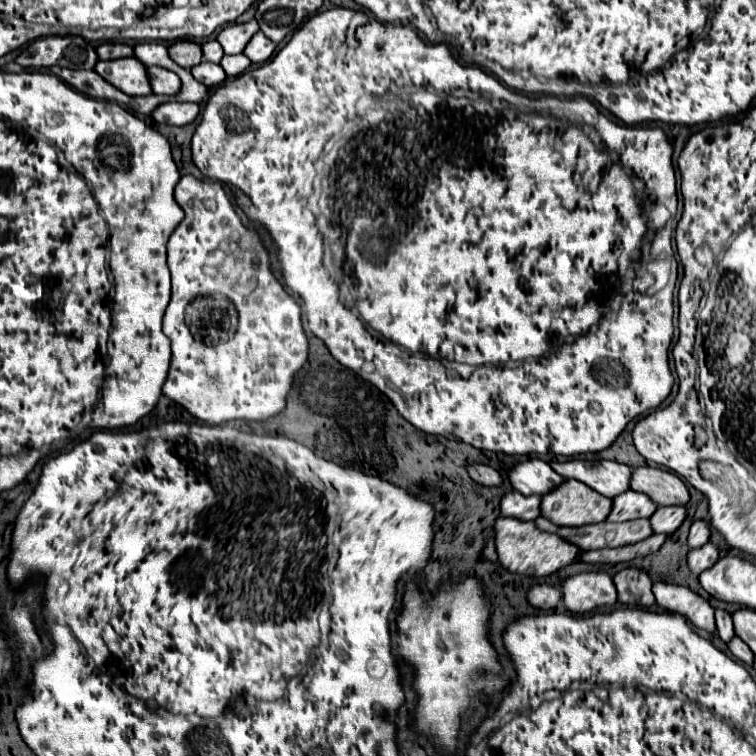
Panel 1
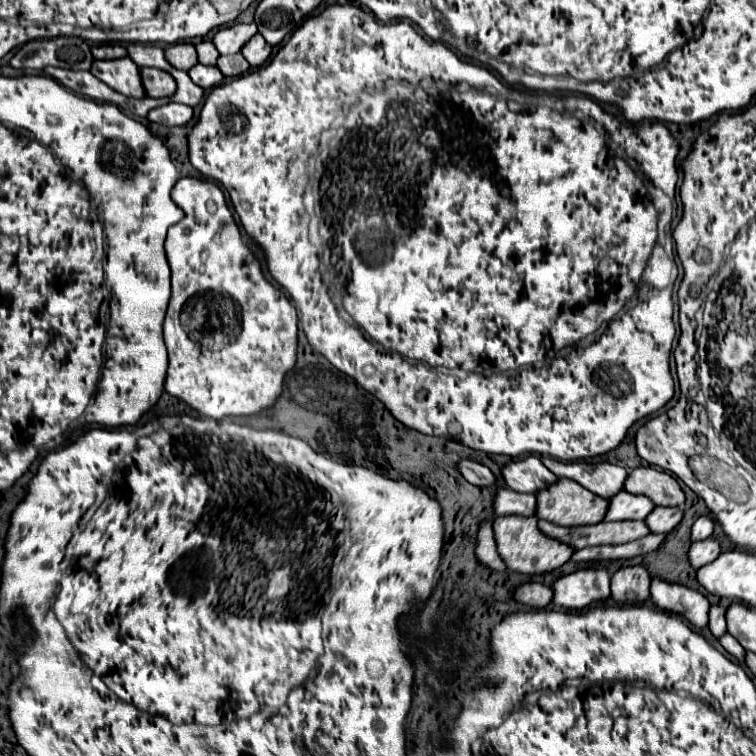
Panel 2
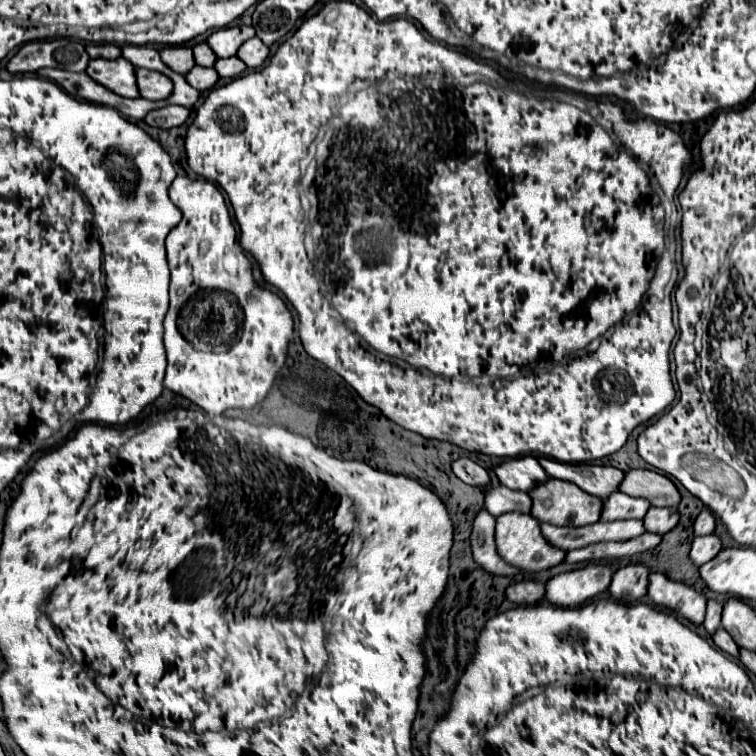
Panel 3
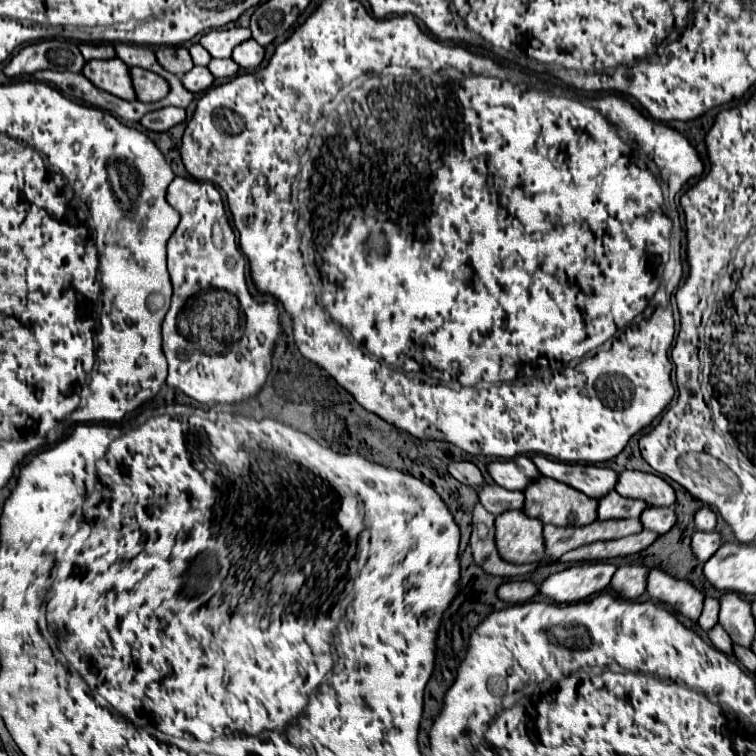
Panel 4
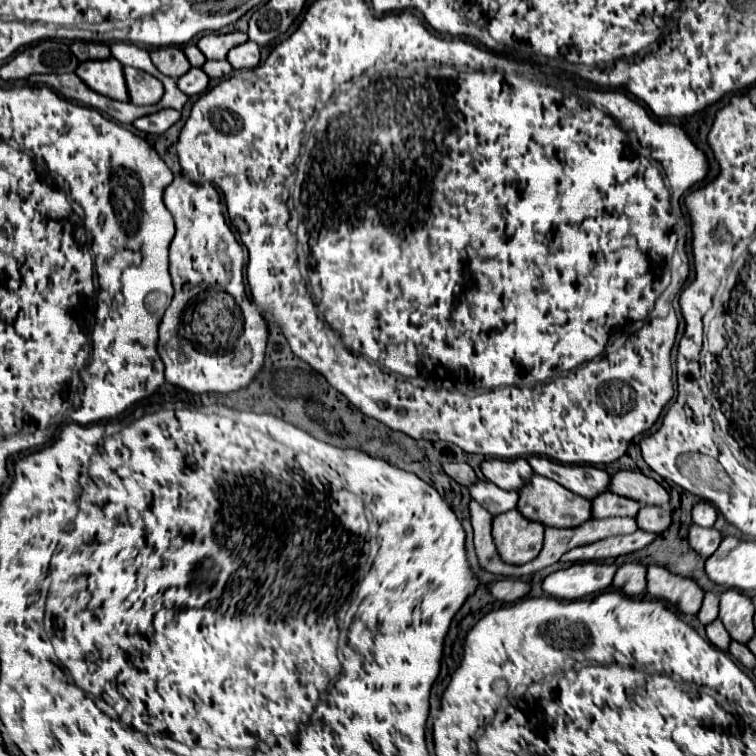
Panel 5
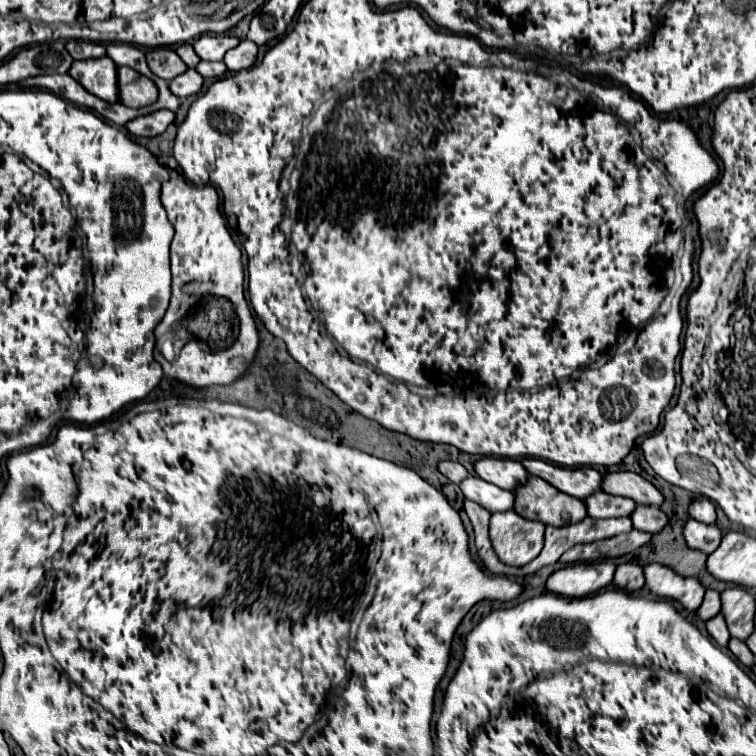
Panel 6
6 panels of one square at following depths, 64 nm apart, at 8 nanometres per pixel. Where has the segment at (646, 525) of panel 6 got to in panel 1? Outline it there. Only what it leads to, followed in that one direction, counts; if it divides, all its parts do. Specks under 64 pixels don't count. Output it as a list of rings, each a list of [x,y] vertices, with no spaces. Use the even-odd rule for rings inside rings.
[[[666,506],[666,508],[658,508],[650,516],[650,526],[656,534],[672,534],[682,524],[684,518],[686,518],[686,508]]]

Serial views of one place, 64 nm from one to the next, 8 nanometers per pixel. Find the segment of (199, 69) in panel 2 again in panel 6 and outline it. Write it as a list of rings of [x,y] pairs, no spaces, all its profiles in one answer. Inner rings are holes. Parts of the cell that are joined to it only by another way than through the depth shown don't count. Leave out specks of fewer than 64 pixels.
[[[188,70],[180,76],[176,76],[174,80],[168,82],[168,88],[174,96],[180,96],[180,98],[186,98],[186,96],[194,96],[200,92],[202,88],[202,78],[198,78],[198,72],[194,70]]]

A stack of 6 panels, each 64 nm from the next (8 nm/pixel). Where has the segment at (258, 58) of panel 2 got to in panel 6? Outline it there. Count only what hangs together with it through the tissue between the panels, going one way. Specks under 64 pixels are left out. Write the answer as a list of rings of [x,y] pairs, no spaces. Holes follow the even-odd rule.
[[[242,40],[236,48],[228,50],[226,56],[224,56],[224,64],[230,72],[238,72],[238,70],[244,70],[244,68],[250,68],[254,62],[256,62],[256,52],[258,52],[258,46],[250,40]]]

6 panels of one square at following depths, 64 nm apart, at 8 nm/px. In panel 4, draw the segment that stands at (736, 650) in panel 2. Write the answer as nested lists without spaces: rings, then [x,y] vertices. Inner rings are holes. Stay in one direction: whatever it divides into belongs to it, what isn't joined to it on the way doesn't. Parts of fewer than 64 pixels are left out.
[[[716,624],[716,626],[708,632],[708,638],[710,638],[710,642],[714,644],[714,648],[718,648],[720,652],[732,656],[732,640],[730,640],[730,636],[726,634],[726,630],[724,630],[720,624]]]

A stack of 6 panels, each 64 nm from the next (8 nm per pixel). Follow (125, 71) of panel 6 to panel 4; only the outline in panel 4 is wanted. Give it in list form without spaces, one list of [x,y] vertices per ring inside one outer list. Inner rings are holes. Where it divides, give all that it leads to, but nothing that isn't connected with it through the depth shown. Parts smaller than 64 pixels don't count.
[[[130,68],[132,86],[136,92],[136,100],[140,102],[158,102],[166,96],[166,80],[162,80],[154,72],[146,72],[142,68]]]

